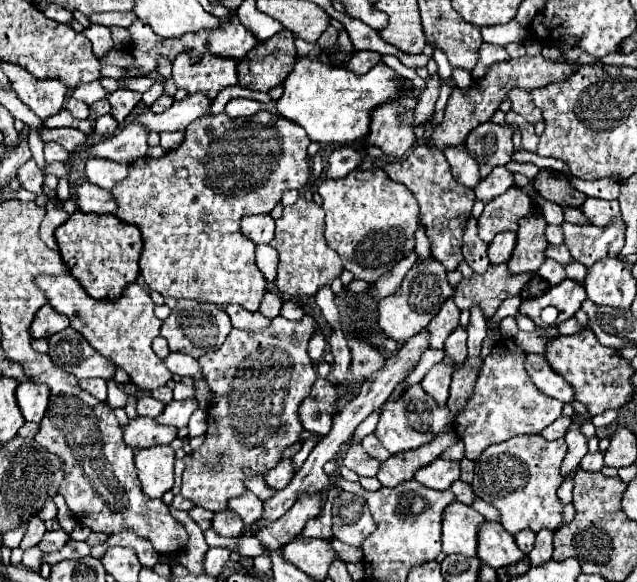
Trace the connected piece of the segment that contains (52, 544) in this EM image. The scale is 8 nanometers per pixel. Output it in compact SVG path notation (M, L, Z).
M58 529L58 531L48 531L48 533L44 535L44 539L40 541L38 549L42 549L44 553L52 553L52 551L62 549L68 541L70 541L70 535L68 535L66 531L62 531L62 529Z

